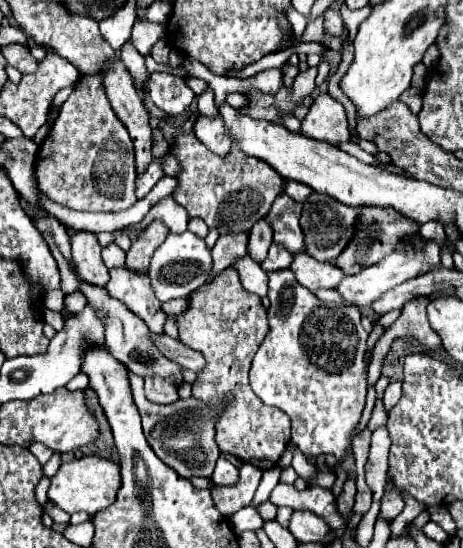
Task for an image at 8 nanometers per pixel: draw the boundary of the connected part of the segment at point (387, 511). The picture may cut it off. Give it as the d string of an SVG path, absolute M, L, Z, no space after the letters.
M392 489L391 492L389 491L383 496L378 516L389 522L402 511L404 505L403 498L398 494L396 495L396 492Z

